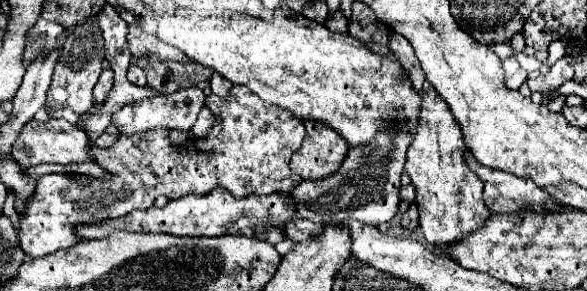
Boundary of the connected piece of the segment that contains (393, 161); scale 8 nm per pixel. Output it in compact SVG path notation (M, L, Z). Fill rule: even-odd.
M384 132L382 136L378 136L378 140L374 140L374 144L360 148L360 156L356 148L350 148L346 160L342 162L342 168L334 176L326 180L316 180L316 182L304 180L288 192L288 196L294 202L296 216L322 222L322 224L356 218L364 224L378 226L382 222L392 220L400 204L400 198L398 198L400 174L404 170L406 150L410 142L412 142L410 134Z

